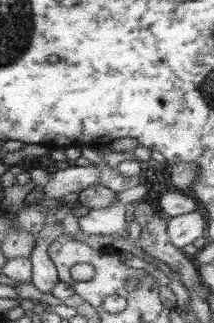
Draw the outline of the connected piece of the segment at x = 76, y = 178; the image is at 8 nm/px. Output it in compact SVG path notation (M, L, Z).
M69 166L49 174L41 168L30 172L31 180L35 185L43 185L47 197L59 201L68 193L78 193L91 185L100 183L101 172L95 166Z

